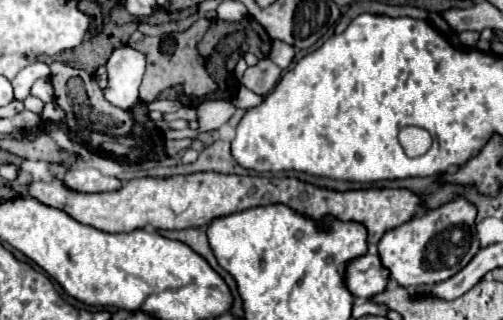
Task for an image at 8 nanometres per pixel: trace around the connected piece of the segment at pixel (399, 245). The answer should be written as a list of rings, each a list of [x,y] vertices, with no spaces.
[[[458,198],[438,210],[428,210],[424,216],[416,216],[414,220],[388,230],[378,242],[378,256],[382,266],[390,272],[390,280],[396,280],[406,288],[416,288],[452,278],[480,250],[474,232],[474,218],[476,208],[464,198]]]

